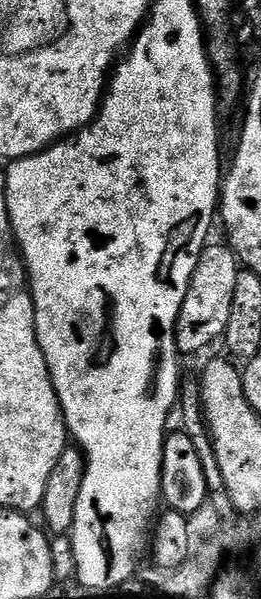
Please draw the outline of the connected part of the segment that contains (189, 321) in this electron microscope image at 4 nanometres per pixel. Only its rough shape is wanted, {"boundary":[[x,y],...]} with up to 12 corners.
{"boundary":[[208,245],[188,285],[178,354],[221,340],[240,270],[229,246]]}

